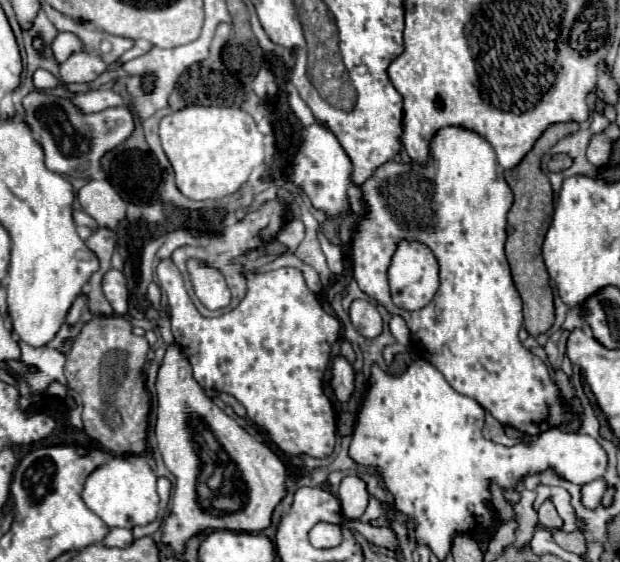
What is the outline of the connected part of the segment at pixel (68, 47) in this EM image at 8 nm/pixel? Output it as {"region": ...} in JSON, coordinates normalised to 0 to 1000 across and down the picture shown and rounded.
{"region":[[[92,59],[92,66],[82,73],[82,91],[92,112],[105,109],[115,94],[131,91],[131,73],[118,66],[118,59]]]}

